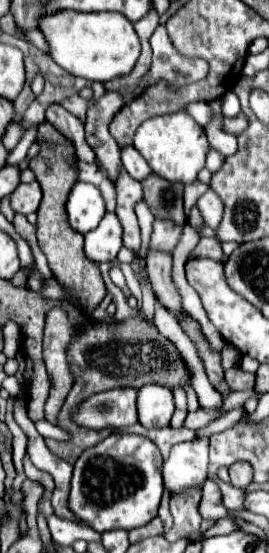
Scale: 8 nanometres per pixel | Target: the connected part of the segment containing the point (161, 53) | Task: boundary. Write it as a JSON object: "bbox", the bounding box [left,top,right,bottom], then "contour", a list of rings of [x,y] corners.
{"bbox":[139,23,209,91],"contour":[[[161,23],[157,25],[149,43],[153,49],[153,63],[151,63],[151,71],[147,73],[147,79],[143,81],[139,91],[149,87],[151,83],[155,83],[157,79],[167,79],[171,87],[183,87],[183,85],[189,85],[193,81],[207,77],[207,71],[209,71],[207,61],[189,59],[189,57],[175,53],[175,47],[171,45],[171,41],[167,37],[165,25],[161,25]]]}

